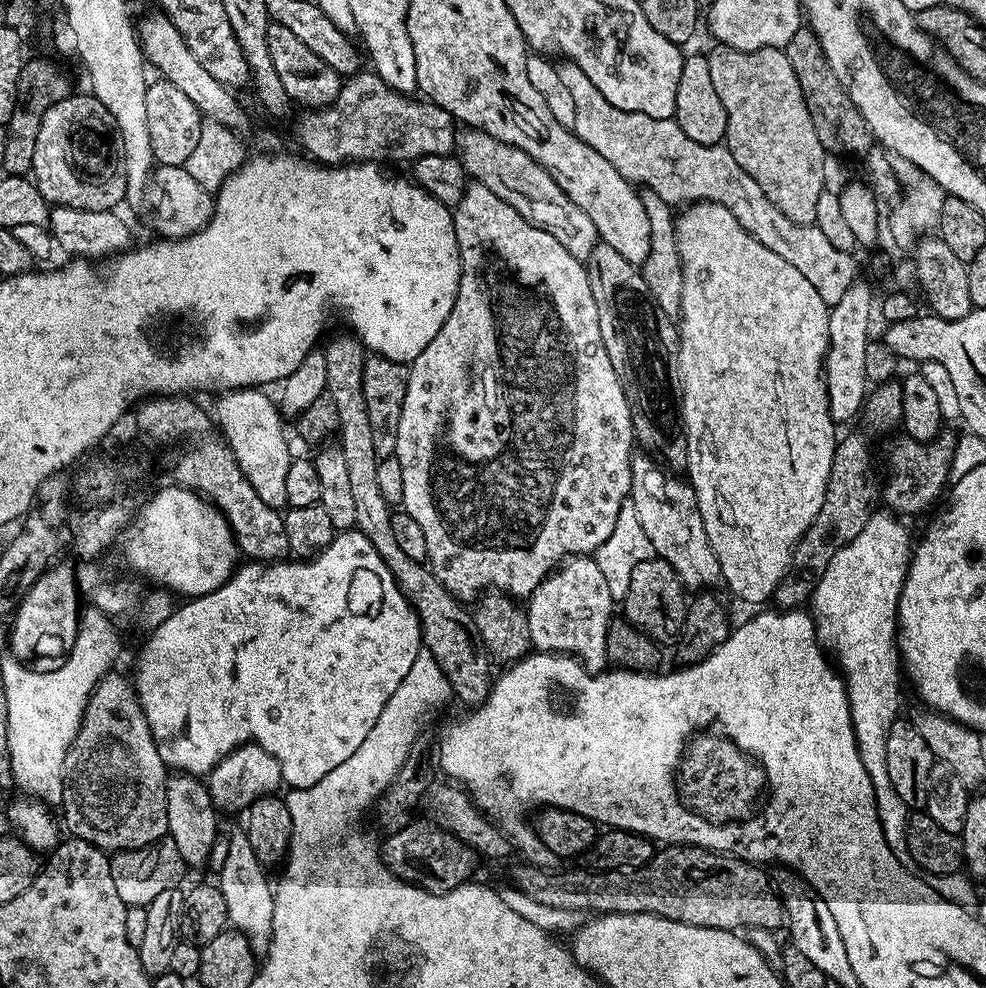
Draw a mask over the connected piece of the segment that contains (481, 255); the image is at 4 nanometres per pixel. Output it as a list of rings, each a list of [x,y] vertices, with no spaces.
[[[472,182],[465,187],[464,196],[454,206],[452,225],[454,226],[454,234],[460,251],[460,285],[458,286],[458,294],[454,298],[454,306],[450,310],[446,322],[442,322],[442,330],[438,330],[438,334],[434,334],[434,338],[430,338],[430,346],[426,346],[426,350],[422,350],[422,354],[418,354],[418,358],[411,361],[408,369],[406,398],[402,402],[402,418],[398,418],[398,442],[396,443],[395,455],[398,458],[398,466],[402,466],[402,498],[404,499],[402,508],[410,518],[414,518],[414,522],[418,522],[418,527],[420,527],[422,535],[426,538],[427,563],[430,565],[432,572],[444,583],[446,590],[452,593],[457,600],[472,602],[489,590],[506,592],[513,598],[527,598],[547,578],[548,573],[553,571],[565,558],[595,553],[596,549],[610,538],[610,534],[614,533],[619,511],[622,510],[624,502],[629,499],[632,491],[634,437],[632,435],[630,406],[626,402],[626,394],[622,390],[622,382],[618,378],[618,374],[614,374],[614,365],[610,363],[610,354],[606,354],[606,346],[602,342],[602,330],[598,326],[598,306],[594,306],[594,293],[590,291],[590,278],[588,277],[585,261],[574,258],[574,254],[570,254],[570,250],[566,250],[566,246],[562,246],[562,242],[558,242],[558,238],[554,238],[554,234],[546,234],[546,230],[526,222],[526,218],[522,218],[522,214],[518,214],[518,210],[514,210],[514,206],[502,202],[502,198],[498,198],[498,194],[494,194],[491,190],[486,190],[484,184]]]

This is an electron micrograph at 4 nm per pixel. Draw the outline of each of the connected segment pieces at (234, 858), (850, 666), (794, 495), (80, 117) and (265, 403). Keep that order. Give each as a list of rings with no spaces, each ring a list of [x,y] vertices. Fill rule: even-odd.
[[[242,830],[228,840],[228,849],[224,852],[224,865],[220,868],[220,880],[218,886],[222,890],[222,898],[226,898],[226,910],[228,911],[228,922],[236,931],[241,932],[250,942],[252,951],[257,954],[267,953],[270,942],[272,941],[272,923],[274,922],[274,891],[273,881],[268,881],[265,865],[260,863],[260,859],[254,854],[246,834]]]
[[[873,511],[862,534],[858,534],[854,542],[842,546],[842,550],[838,550],[838,554],[834,554],[832,561],[825,566],[823,572],[819,573],[812,589],[810,612],[816,622],[816,636],[821,645],[834,657],[835,667],[843,676],[844,684],[848,688],[850,718],[854,726],[858,754],[862,758],[862,764],[866,766],[866,772],[870,774],[876,805],[880,811],[880,821],[884,823],[888,844],[893,850],[900,850],[906,844],[910,809],[902,802],[902,798],[898,798],[898,790],[894,790],[890,782],[890,770],[886,770],[886,734],[890,734],[890,726],[901,715],[902,657],[898,651],[896,607],[900,601],[900,587],[908,577],[908,566],[912,559],[914,544],[913,541],[908,541],[908,532],[904,529],[903,519],[897,518],[891,511],[880,511]]]
[[[701,200],[693,202],[683,209],[684,212],[675,217],[676,221],[676,237],[678,238],[678,254],[682,258],[682,310],[678,317],[678,331],[680,334],[680,349],[678,350],[678,370],[680,371],[680,419],[684,421],[684,433],[686,434],[686,442],[688,443],[688,467],[686,469],[686,479],[692,485],[694,494],[698,498],[698,510],[702,514],[702,526],[706,526],[706,538],[710,538],[710,546],[714,550],[714,554],[718,558],[718,566],[723,583],[728,583],[728,588],[740,600],[745,600],[748,604],[760,604],[763,600],[771,601],[776,595],[776,588],[780,585],[780,581],[784,579],[789,571],[788,563],[791,565],[794,560],[796,544],[802,538],[802,534],[806,534],[806,530],[814,522],[814,518],[818,518],[818,514],[822,510],[822,498],[828,489],[828,479],[830,478],[830,466],[834,462],[834,454],[836,453],[836,445],[838,443],[838,435],[836,436],[837,421],[832,419],[830,414],[830,402],[828,401],[828,387],[825,384],[824,378],[824,358],[827,354],[829,333],[828,313],[830,306],[822,298],[822,294],[818,294],[818,290],[814,290],[814,286],[810,286],[810,282],[806,282],[806,277],[798,274],[798,270],[794,270],[794,266],[790,266],[790,262],[786,262],[786,258],[778,258],[778,254],[774,254],[774,250],[770,250],[766,246],[762,246],[762,242],[758,242],[747,232],[744,227],[738,222],[738,218],[734,218],[734,214],[730,214],[730,210],[726,210],[726,206],[721,204],[712,204],[709,200]]]
[[[73,94],[52,103],[42,118],[31,177],[49,205],[59,208],[113,211],[127,199],[126,154],[122,134],[106,106],[95,96]]]
[[[237,388],[223,393],[217,399],[220,401],[214,411],[214,423],[224,443],[234,454],[242,474],[246,474],[246,482],[254,486],[258,498],[262,498],[266,506],[280,510],[286,505],[286,474],[294,452],[288,449],[288,436],[284,433],[285,417],[277,401],[268,400],[264,392],[267,391]]]

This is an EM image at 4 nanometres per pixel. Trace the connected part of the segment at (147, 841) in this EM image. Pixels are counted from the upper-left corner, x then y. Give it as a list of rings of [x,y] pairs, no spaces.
[[[116,670],[109,671],[107,676],[96,683],[95,690],[88,696],[88,705],[78,734],[70,750],[66,750],[63,827],[68,827],[75,839],[90,842],[105,854],[129,852],[156,844],[168,835],[166,786],[169,775],[169,769],[162,762],[162,754],[158,754],[158,746],[150,734],[150,726],[136,696],[133,681],[129,677],[127,680],[126,677],[119,676]]]

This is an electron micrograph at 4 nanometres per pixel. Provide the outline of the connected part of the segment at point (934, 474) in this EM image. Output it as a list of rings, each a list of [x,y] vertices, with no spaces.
[[[941,434],[935,440],[931,440],[929,444],[920,444],[917,440],[911,440],[908,436],[901,435],[900,440],[896,440],[892,444],[892,449],[888,452],[888,484],[883,485],[882,500],[884,500],[889,509],[893,513],[899,514],[901,517],[916,516],[919,512],[924,512],[936,499],[940,496],[940,491],[949,483],[952,476],[952,455],[956,449],[957,437]]]

